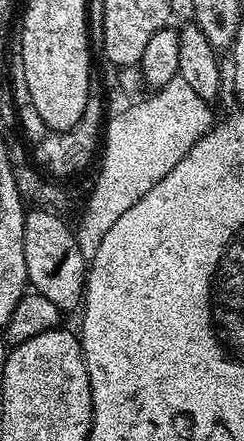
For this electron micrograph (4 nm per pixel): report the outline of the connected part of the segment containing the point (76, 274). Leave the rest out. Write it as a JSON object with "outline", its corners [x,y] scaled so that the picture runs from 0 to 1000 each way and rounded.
{"outline":[[[152,467],[107,481],[90,542],[98,603],[119,651],[180,667],[180,676],[221,687],[258,712],[287,712],[303,696],[316,701],[340,687],[361,590],[336,578],[307,519],[291,510],[283,517],[238,485]]]}

